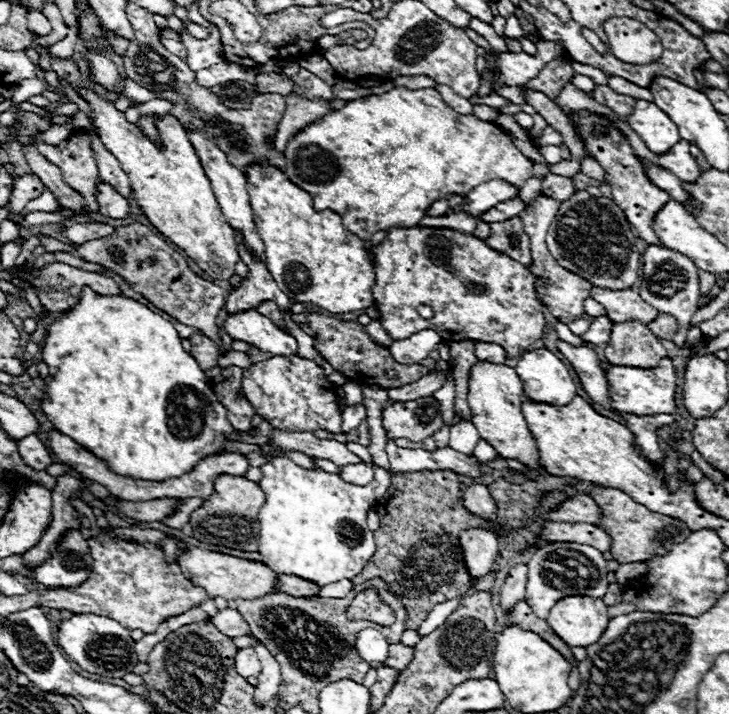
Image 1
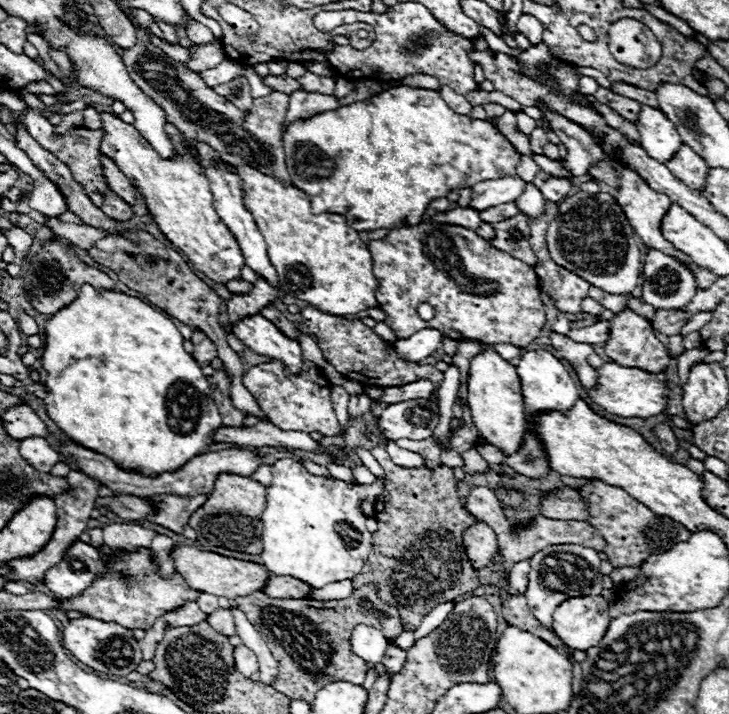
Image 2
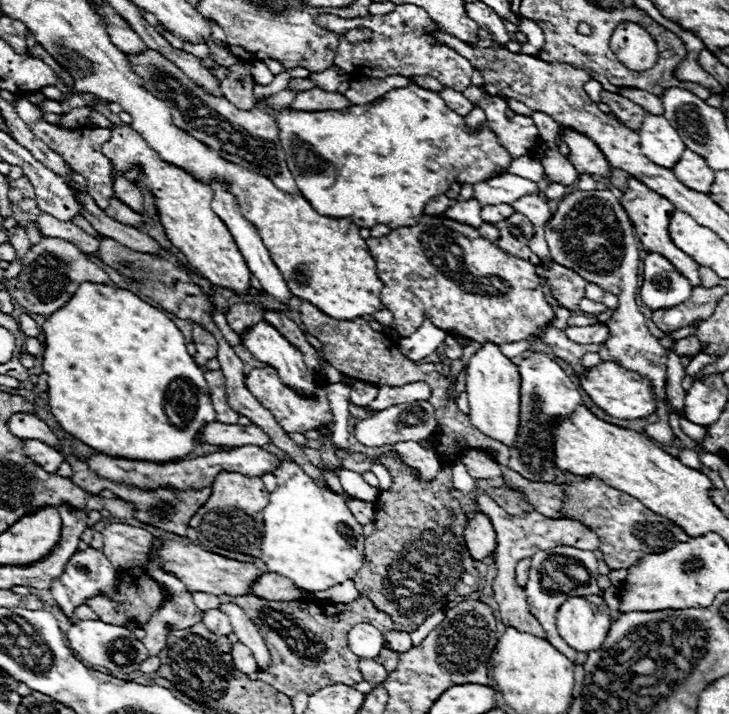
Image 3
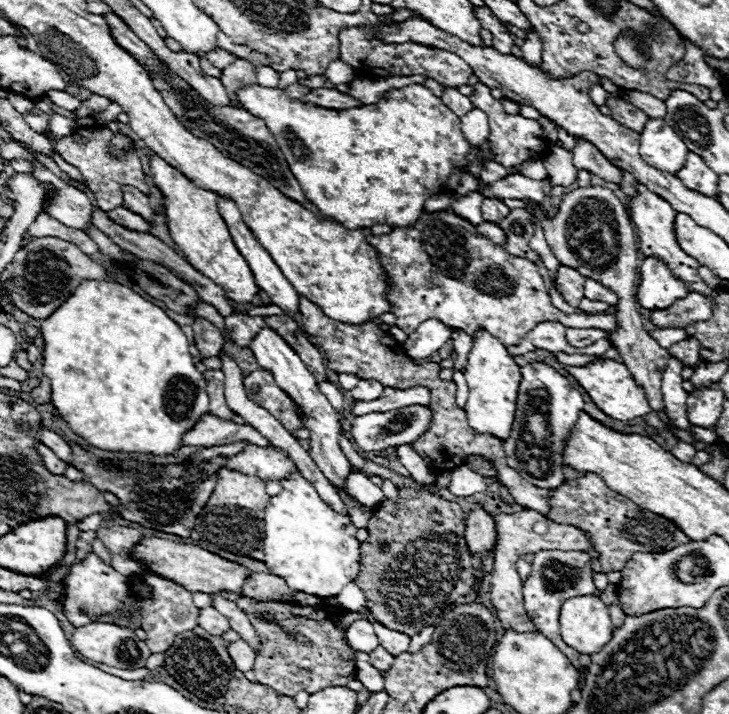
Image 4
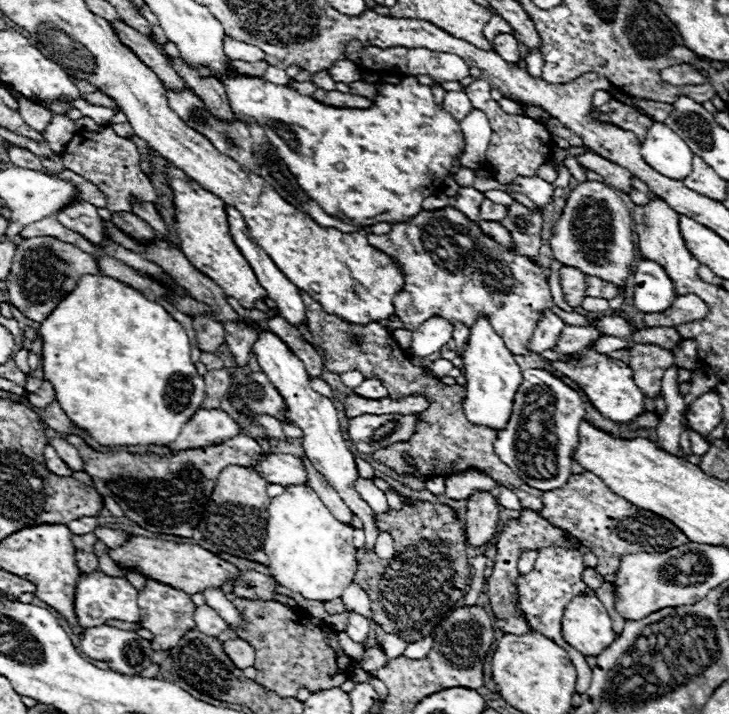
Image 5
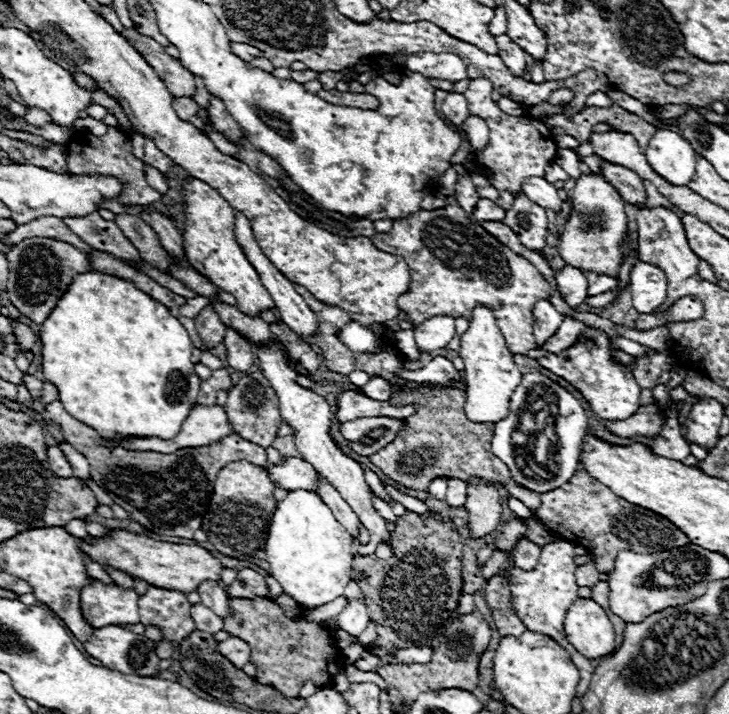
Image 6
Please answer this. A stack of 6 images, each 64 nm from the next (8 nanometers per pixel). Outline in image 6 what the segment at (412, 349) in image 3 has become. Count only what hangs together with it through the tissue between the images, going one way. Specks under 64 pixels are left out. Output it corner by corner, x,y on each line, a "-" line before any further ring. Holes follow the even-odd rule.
434,316
414,328
416,344
422,352
432,352
436,348
444,348
456,336
456,326
452,316

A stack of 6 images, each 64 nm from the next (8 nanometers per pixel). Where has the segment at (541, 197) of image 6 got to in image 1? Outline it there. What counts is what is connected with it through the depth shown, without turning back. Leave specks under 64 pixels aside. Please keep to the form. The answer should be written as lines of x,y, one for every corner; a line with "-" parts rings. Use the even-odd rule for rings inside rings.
490,180
476,186
472,192
464,196
464,212
480,218
486,210
496,206
498,202
510,200
518,196
518,188
506,180

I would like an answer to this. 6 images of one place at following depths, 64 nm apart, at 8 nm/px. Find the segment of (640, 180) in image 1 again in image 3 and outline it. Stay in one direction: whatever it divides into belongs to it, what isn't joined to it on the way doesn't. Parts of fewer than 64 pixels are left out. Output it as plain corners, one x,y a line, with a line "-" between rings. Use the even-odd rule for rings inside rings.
630,178
630,180
628,180
628,190
624,192
624,196
622,196
620,202
622,202
626,214
630,216
630,222
634,224
634,230
636,230
636,234
638,234
638,238
640,238
642,248
644,248
646,252
658,252
658,254
662,254
664,258
670,258
672,266
674,266
682,276
686,276
694,288
696,288
696,286
702,286
702,284
700,284
700,274
698,274
698,264
696,264
688,254
684,254
680,248
676,248
676,244
674,244
672,238
670,238
668,224
670,224
670,216
672,216
672,212
674,212
674,206
672,206
666,198
662,198
660,194
656,194
654,190
650,190
648,186
644,186
642,182
638,182
636,178

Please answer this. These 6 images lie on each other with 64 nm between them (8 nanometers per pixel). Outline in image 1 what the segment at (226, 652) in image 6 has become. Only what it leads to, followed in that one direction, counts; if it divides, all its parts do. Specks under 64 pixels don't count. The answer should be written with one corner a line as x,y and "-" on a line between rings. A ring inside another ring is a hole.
240,648
238,650
238,654
236,654
236,670
244,678
260,674
262,666
260,666
260,660
258,660
258,656
256,656
256,652
252,648

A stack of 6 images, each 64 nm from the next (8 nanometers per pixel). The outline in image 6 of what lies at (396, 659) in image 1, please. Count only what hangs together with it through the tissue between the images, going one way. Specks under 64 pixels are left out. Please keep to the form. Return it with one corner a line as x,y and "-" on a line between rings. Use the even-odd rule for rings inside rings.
366,652
366,660
360,658
360,660
354,662
354,666
356,666
358,670
362,670
362,672
372,672
372,670
376,670
378,662
380,662
380,658
374,658
370,652

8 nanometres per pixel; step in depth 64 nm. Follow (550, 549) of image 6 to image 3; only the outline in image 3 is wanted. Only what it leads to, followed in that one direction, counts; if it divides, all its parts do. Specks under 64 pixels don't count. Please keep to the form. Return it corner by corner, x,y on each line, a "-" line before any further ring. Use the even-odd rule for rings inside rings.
556,548
550,552
540,552
532,556
532,570
528,576
528,584
524,586
528,610
534,614
534,618
540,622
540,626
546,630
548,640
562,652
566,658
576,662
576,650
572,650
558,634
556,628
556,612
562,606
564,600
572,596
590,596
600,594
600,588
596,584
598,578
598,558
590,550
578,550
578,548

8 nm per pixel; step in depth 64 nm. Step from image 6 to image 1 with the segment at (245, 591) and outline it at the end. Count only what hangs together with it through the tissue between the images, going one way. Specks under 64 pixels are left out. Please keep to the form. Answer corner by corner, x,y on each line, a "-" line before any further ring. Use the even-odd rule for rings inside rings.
278,578
274,592
278,594
288,594
288,596
300,596
300,598
308,598
308,596
316,596
320,590
320,586
314,586
314,582
306,582
302,578

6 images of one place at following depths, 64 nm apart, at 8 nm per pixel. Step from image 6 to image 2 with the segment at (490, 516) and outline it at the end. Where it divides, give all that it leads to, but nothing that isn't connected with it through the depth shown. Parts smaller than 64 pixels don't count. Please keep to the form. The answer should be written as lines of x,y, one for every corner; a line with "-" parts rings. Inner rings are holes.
476,520
476,524
464,530
464,548
476,570
488,566
490,560
498,554
498,540
494,530
486,522

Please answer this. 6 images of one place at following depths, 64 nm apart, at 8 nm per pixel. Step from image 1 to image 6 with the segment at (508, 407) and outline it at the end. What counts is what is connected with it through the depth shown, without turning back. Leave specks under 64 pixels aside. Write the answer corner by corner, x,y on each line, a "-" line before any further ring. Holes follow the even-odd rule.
476,306
470,316
468,330
460,336
460,358
466,362
466,416
472,422
498,422
508,414
510,394
522,380
514,364
512,352
506,348
506,340
496,326
496,318
488,306

